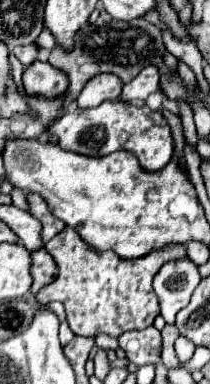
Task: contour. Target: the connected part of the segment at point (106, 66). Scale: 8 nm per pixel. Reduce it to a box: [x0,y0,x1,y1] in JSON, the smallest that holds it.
[49,17,187,107]

